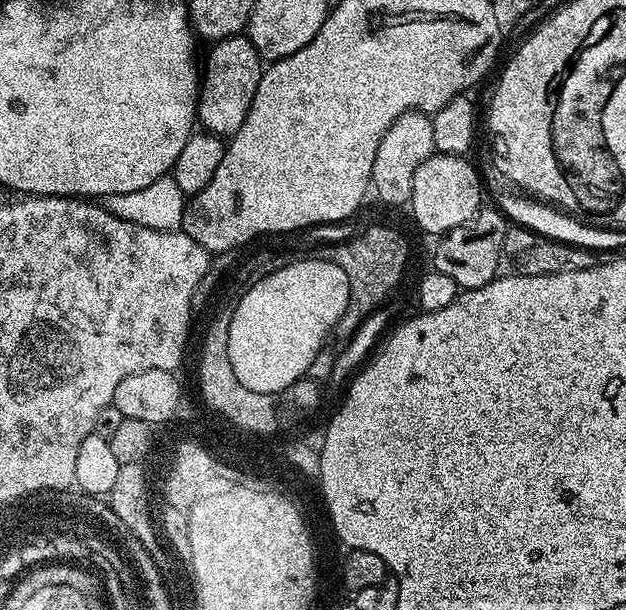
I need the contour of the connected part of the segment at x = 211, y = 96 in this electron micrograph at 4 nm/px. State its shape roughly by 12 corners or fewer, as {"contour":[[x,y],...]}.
{"contour":[[247,35],[215,41],[196,118],[230,138],[246,122],[262,61]]}

